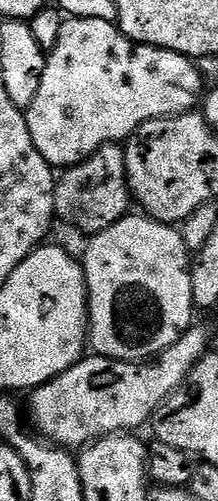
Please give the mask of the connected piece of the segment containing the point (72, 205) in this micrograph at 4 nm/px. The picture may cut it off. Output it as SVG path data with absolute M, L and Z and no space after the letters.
M120 144L99 147L90 157L70 165L56 178L57 190L53 193L53 207L58 218L65 217L69 225L82 229L85 235L101 233L120 217L130 212L131 194L127 179L127 159Z

